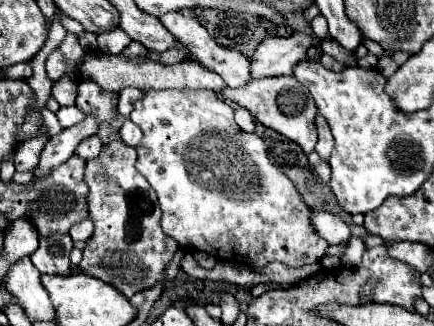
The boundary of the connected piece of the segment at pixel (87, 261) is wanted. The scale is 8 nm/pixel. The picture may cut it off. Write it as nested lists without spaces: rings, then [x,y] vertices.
[[[121,140],[109,142],[101,148],[95,160],[85,166],[85,182],[89,186],[87,206],[89,218],[95,224],[93,236],[87,240],[81,260],[81,272],[95,276],[121,294],[131,298],[133,294],[155,286],[165,278],[165,266],[171,262],[179,244],[161,230],[161,208],[157,194],[149,182],[135,168],[135,148]]]

